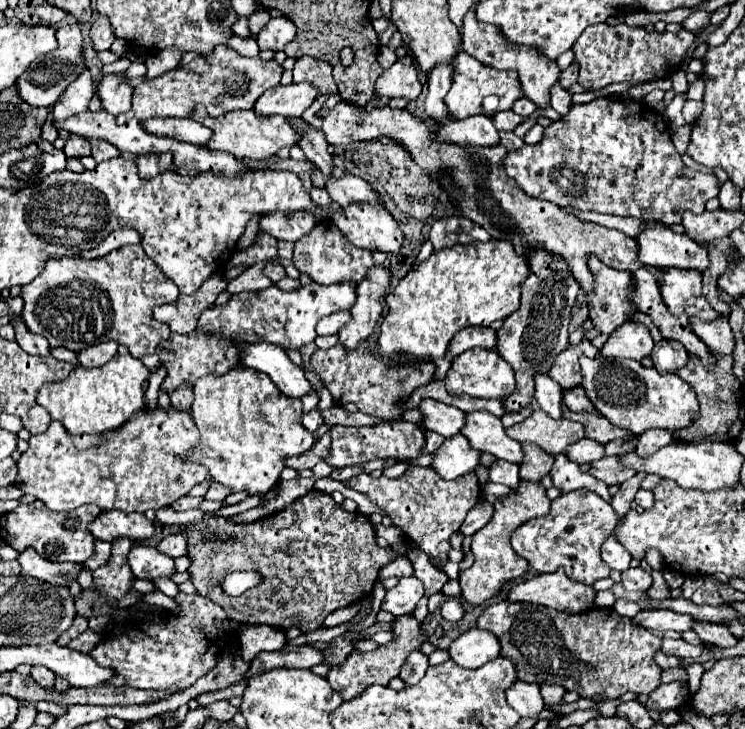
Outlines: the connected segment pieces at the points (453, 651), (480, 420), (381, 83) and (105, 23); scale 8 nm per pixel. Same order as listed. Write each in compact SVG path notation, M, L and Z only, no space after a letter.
M477 627L459 635L449 647L449 659L467 669L477 669L483 663L497 659L501 645L495 635L489 631L481 631Z
M473 411L465 415L465 427L459 431L469 439L469 443L477 451L487 451L497 459L505 459L511 463L521 463L523 449L521 443L509 439L501 419L489 415L487 411Z
M409 55L397 59L389 69L385 69L377 83L375 91L379 97L405 97L405 99L417 99L421 93L421 83L417 79L417 67Z
M97 15L91 23L91 39L97 51L105 51L113 45L115 41L115 33L113 27L109 23L109 19L105 19L105 15Z

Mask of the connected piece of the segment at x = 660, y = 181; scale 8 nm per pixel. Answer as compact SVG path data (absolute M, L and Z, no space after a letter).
M593 99L591 103L573 105L565 117L561 117L559 121L553 121L549 127L545 127L545 137L543 137L541 143L523 145L521 149L509 151L507 157L503 159L503 167L505 167L507 175L513 177L517 181L517 185L529 197L545 199L545 201L551 201L551 203L561 205L561 207L571 205L571 207L581 209L581 211L597 211L597 213L609 213L609 215L619 215L619 217L637 217L637 219L645 219L645 221L657 221L657 223L663 223L663 225L677 225L677 223L681 223L681 217L683 217L685 211L693 211L693 213L703 213L705 211L705 203L709 199L717 197L719 181L711 173L701 173L701 171L689 169L681 161L681 155L677 153L677 149L673 147L669 131L671 129L669 129L669 123L665 121L665 117L659 111L647 107L643 101L633 101L633 99L619 99L619 101L615 101L615 99Z

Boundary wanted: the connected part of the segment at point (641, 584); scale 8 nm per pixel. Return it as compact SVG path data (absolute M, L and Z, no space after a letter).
M631 567L621 573L621 585L625 587L625 591L645 593L651 587L651 575L647 571L643 571L641 567L635 567L635 569Z

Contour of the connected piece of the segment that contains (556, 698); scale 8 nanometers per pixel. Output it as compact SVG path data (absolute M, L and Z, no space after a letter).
M549 683L539 685L539 689L541 689L541 697L545 699L545 703L547 703L549 707L559 705L559 703L561 703L561 699L563 699L563 695L565 695L565 689L563 689L563 687L549 685Z

